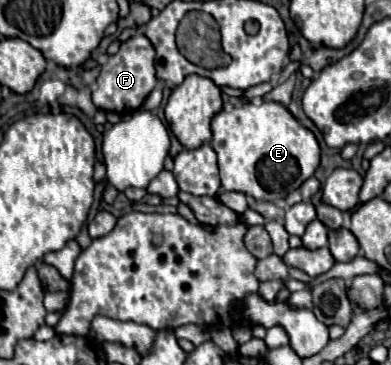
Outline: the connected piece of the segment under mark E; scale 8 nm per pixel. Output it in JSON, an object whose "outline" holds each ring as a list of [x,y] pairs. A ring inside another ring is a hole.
{"outline":[[[246,102],[232,110],[218,112],[212,118],[210,146],[218,154],[222,188],[242,192],[256,200],[286,198],[286,194],[300,188],[320,164],[316,136],[278,102],[262,102],[260,106]]]}

